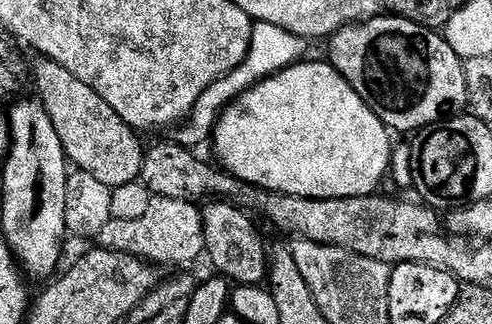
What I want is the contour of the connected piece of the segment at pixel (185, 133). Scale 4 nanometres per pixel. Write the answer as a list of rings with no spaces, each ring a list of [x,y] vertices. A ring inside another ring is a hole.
[[[255,23],[252,28],[250,48],[244,63],[230,71],[226,77],[210,84],[210,88],[206,88],[206,92],[202,92],[202,96],[198,96],[192,113],[175,127],[174,141],[180,146],[189,148],[197,148],[196,146],[202,145],[203,142],[207,143],[216,129],[216,120],[224,108],[231,104],[239,94],[246,93],[257,82],[270,77],[271,74],[277,74],[279,70],[284,70],[288,66],[295,66],[305,57],[304,46],[306,46],[305,39],[294,36],[274,24]]]

